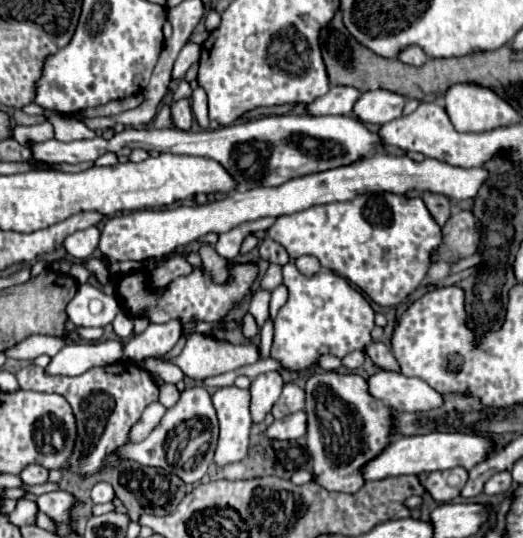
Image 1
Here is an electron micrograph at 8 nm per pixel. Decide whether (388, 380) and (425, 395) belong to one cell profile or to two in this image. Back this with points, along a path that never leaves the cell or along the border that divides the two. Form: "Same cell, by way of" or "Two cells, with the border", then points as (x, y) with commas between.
Same cell, by way of (405, 396)

